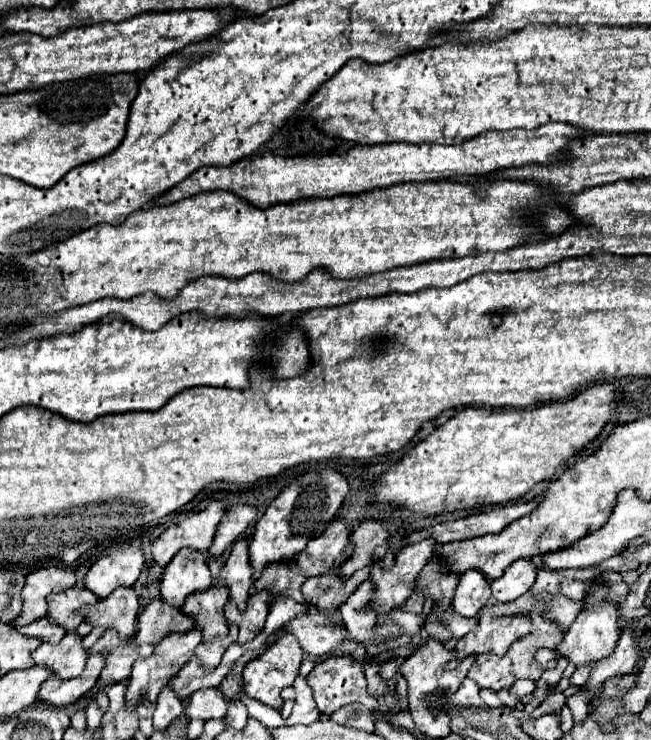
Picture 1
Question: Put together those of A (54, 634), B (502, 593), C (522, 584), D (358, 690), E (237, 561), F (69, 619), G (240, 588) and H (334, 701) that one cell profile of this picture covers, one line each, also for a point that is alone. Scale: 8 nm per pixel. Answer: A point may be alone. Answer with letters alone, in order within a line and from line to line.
A
B C
D H
E G
F

